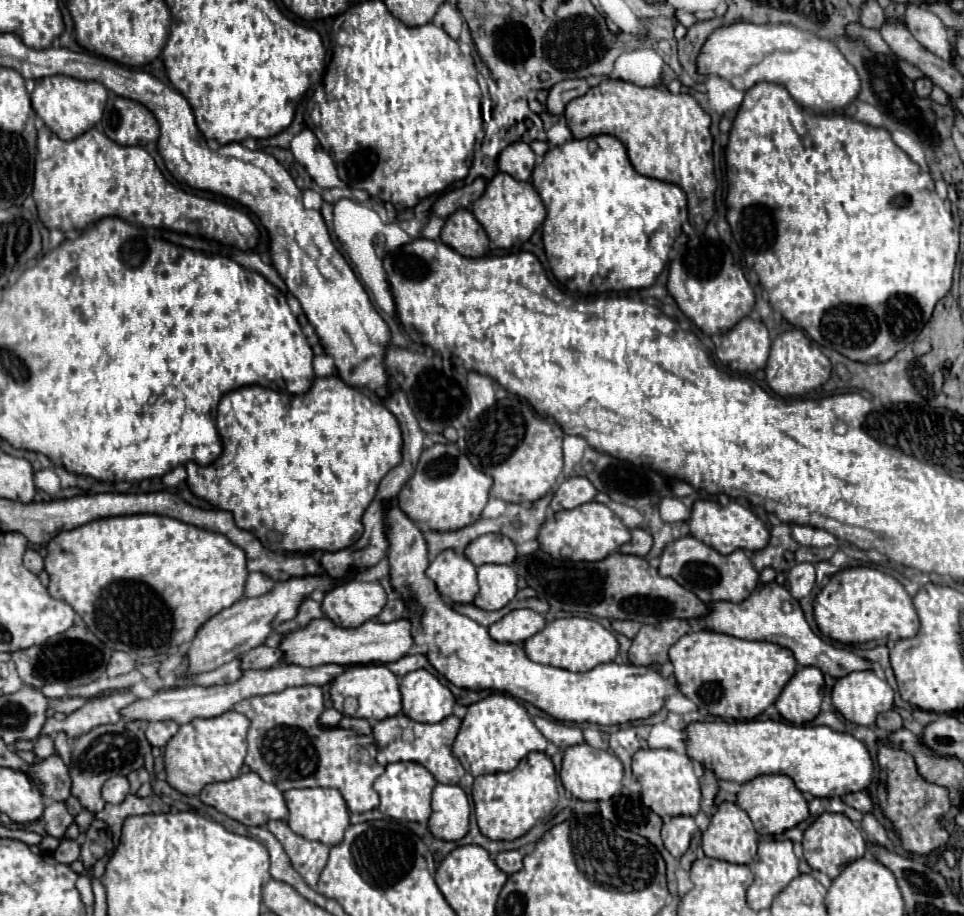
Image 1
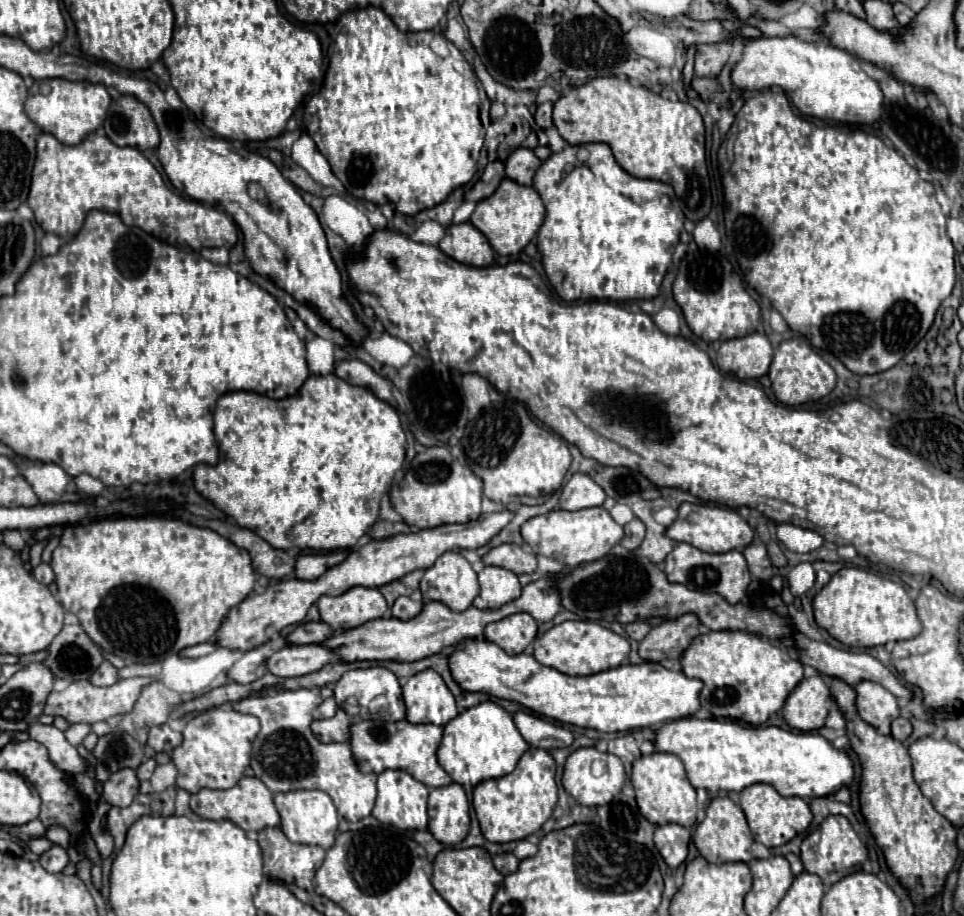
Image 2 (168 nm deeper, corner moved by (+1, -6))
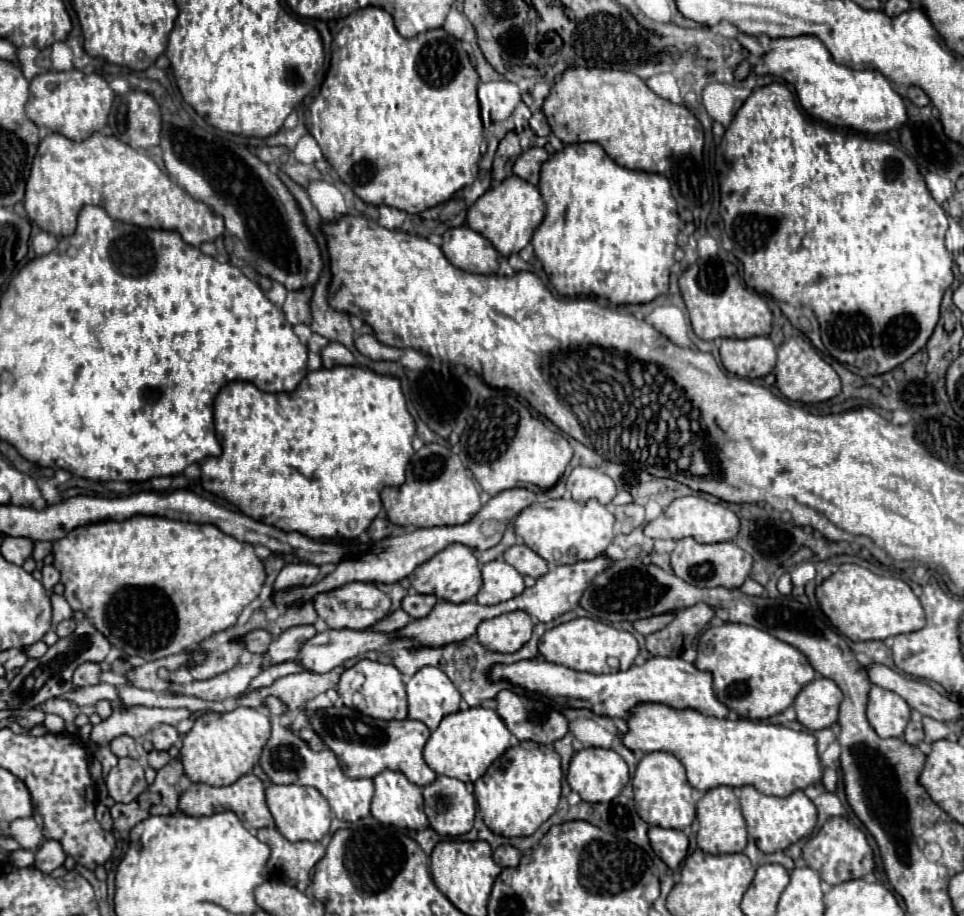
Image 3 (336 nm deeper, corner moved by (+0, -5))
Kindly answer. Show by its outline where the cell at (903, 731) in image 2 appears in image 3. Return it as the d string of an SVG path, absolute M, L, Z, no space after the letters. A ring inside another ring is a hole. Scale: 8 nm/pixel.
M910 721L910 725L906 727L906 733L904 733L904 741L910 743L910 745L918 745L922 739L924 739L922 723L914 723L914 721Z

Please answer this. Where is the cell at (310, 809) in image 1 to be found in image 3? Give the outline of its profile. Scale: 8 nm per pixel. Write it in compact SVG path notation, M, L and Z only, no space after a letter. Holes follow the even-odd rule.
M268 785L266 803L274 817L276 829L288 841L320 841L330 829L330 807L328 801L314 787L300 785Z

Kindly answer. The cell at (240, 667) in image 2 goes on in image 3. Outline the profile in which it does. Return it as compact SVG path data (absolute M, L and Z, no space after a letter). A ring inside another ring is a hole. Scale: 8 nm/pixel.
M298 625L298 627L292 627L292 629L284 631L282 635L278 635L268 649L268 655L272 657L272 663L284 663L284 661L296 659L302 645L308 639L312 639L316 633L318 631L316 631L314 625Z

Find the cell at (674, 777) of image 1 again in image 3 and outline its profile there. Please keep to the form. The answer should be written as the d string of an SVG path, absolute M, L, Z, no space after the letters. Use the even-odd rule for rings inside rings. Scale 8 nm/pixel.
M662 751L646 753L636 767L632 785L634 785L636 811L648 825L684 831L694 823L696 803L692 801L692 787L686 781L686 771L682 763L672 753Z

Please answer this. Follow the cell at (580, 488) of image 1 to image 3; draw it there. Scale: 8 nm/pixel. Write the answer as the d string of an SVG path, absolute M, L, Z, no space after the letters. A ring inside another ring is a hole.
M574 467L566 481L566 487L572 493L572 499L580 503L598 499L602 505L608 505L618 493L614 481L600 469L592 467Z

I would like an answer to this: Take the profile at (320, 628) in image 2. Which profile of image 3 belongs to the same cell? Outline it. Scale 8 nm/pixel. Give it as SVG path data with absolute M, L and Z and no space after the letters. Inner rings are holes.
M398 609L398 611L394 611L392 615L388 615L386 619L382 619L380 623L376 623L372 629L378 629L378 631L388 631L388 633L392 633L392 631L398 631L398 629L406 627L410 621L412 621L412 617L410 617L406 611Z

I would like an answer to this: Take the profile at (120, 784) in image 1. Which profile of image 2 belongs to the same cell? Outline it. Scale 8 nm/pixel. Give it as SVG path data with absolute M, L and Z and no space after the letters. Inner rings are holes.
M119 770L117 774L111 774L111 778L103 784L103 800L117 808L129 806L137 792L139 780L135 776L135 770Z

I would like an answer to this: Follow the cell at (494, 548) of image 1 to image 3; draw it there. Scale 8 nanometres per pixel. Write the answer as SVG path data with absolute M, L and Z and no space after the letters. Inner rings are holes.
M514 545L504 553L504 559L516 567L516 571L520 571L522 575L530 575L534 579L542 577L548 573L548 563L536 555L530 547L526 545Z

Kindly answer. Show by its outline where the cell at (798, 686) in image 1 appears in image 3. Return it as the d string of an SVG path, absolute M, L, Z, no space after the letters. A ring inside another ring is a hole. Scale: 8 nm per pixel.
M826 677L808 683L794 701L798 721L810 729L826 729L838 721L838 707L842 703L840 687Z

